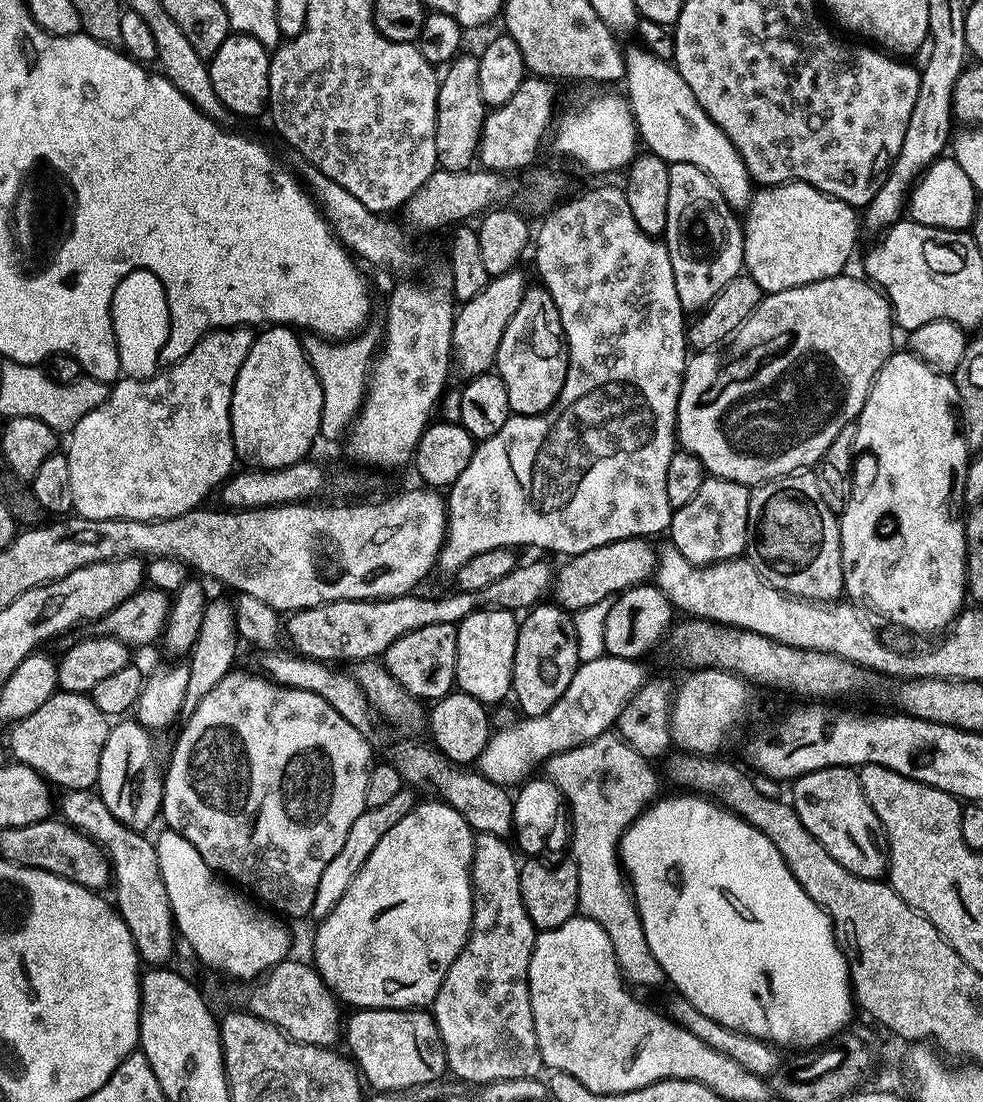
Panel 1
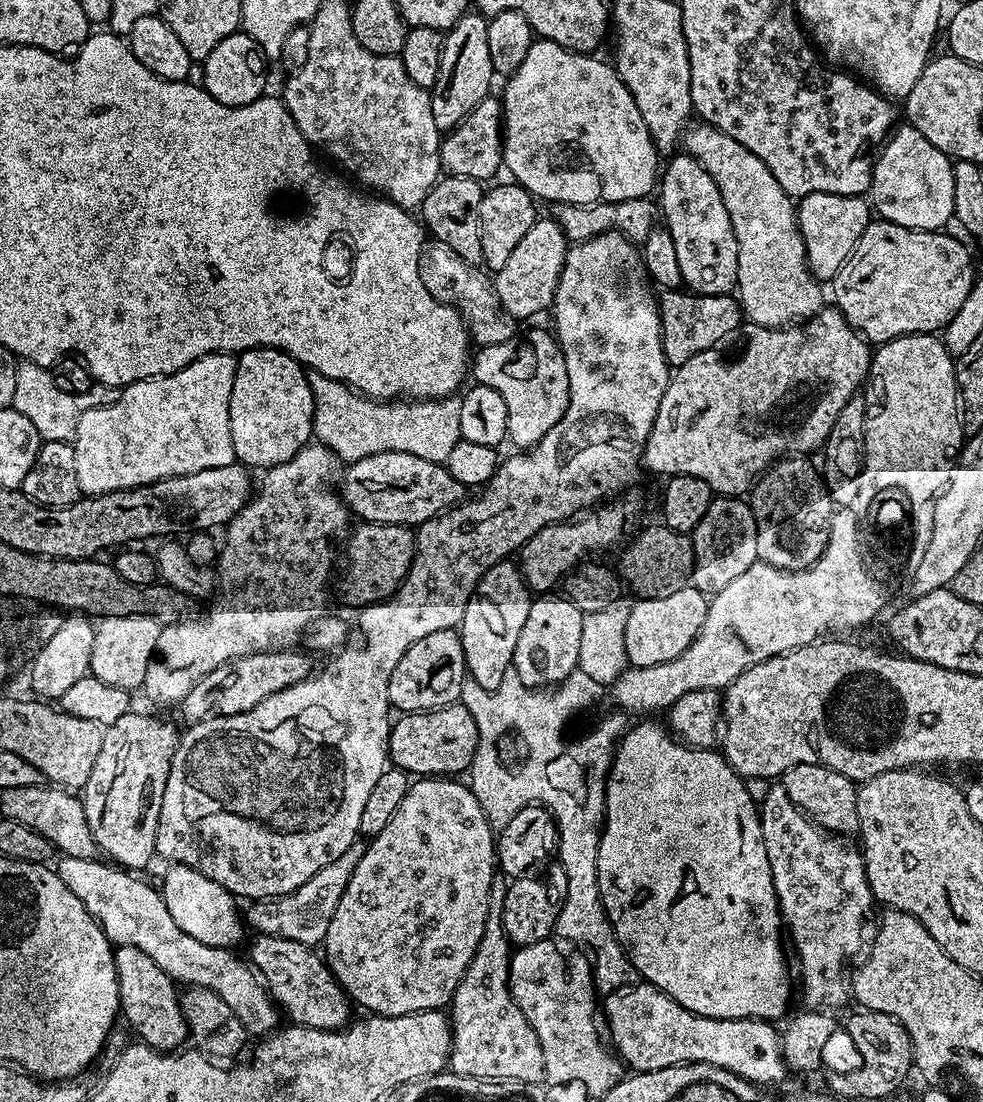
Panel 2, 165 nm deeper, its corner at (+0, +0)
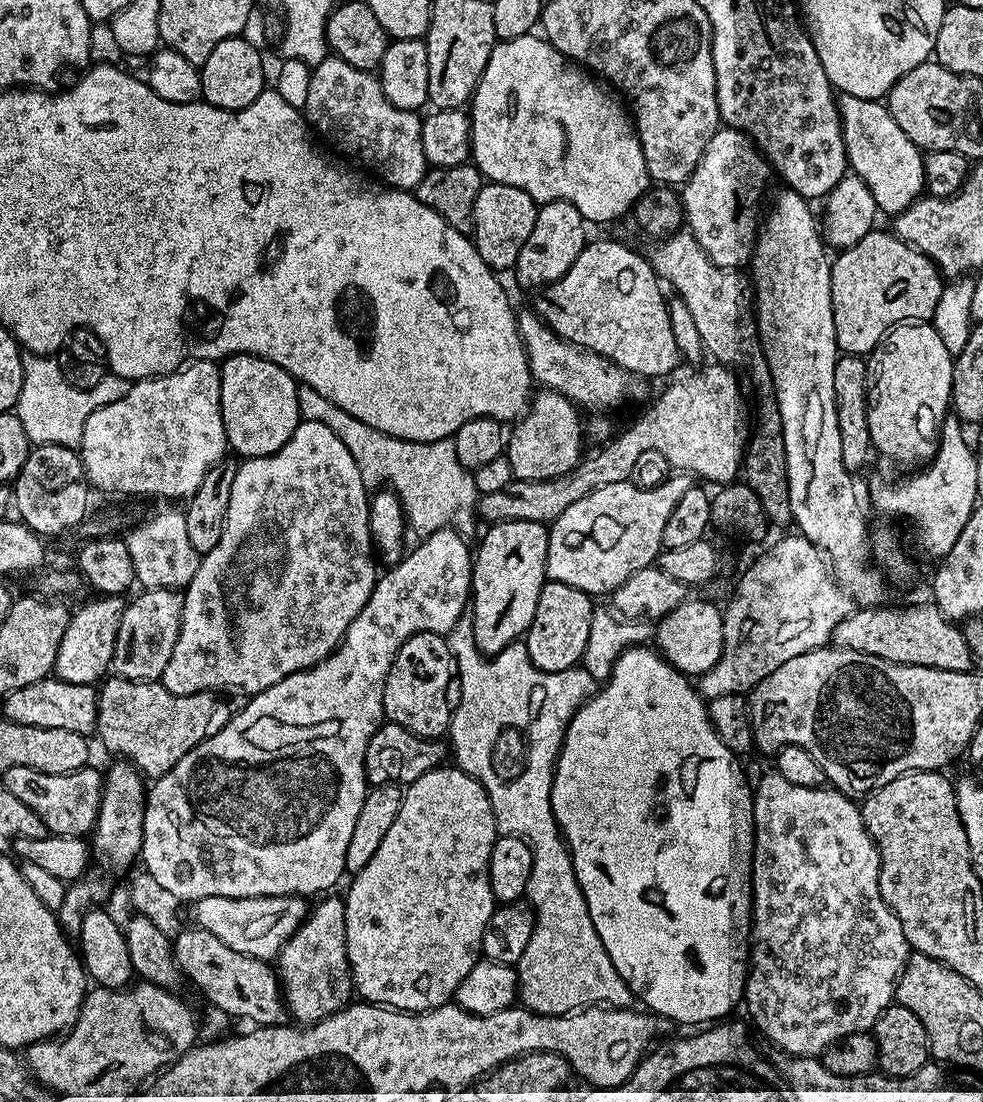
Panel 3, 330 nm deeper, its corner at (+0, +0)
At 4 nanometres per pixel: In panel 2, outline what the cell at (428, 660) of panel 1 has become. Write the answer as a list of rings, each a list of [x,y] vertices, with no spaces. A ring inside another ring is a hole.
[[[454,628],[438,630],[435,634],[426,634],[426,638],[418,638],[418,642],[402,654],[402,662],[394,666],[394,674],[390,678],[388,703],[400,714],[444,708],[459,701],[465,679],[464,651],[459,631]]]

